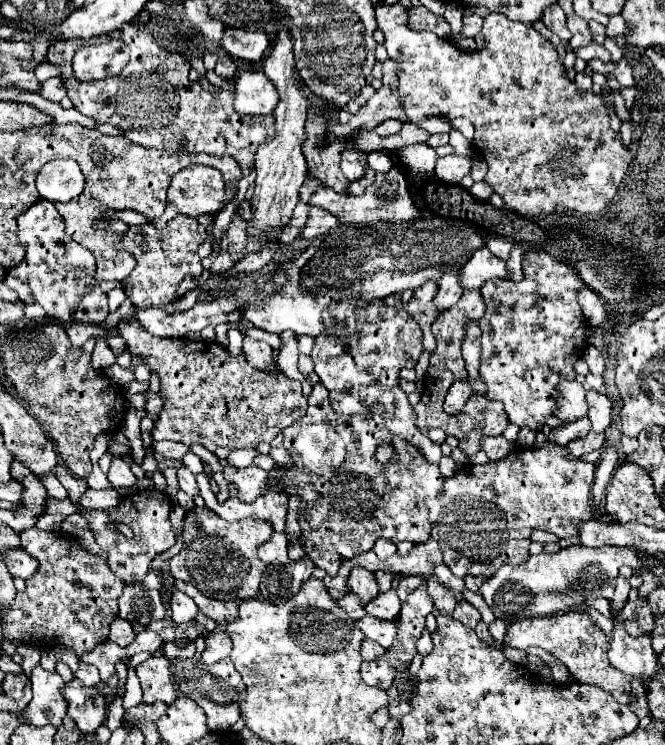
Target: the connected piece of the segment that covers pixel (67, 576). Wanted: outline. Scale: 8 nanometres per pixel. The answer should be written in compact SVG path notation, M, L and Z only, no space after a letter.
M27 528L27 532L21 532L21 546L25 552L29 552L33 558L39 560L39 570L35 576L27 580L25 592L19 592L15 598L15 604L5 608L5 626L3 626L3 636L7 640L15 642L27 642L42 650L42 641L50 648L50 640L61 642L65 646L71 646L77 656L83 652L95 648L97 644L107 640L109 634L109 624L117 618L117 598L123 592L123 580L111 572L107 566L107 560L95 554L89 554L77 544L77 538L71 534L63 532L43 532L37 528Z

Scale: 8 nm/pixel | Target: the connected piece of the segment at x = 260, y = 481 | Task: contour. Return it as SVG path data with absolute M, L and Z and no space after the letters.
M225 466L223 476L229 484L237 486L237 498L247 504L253 502L259 494L263 494L267 486L267 472L255 466L247 466L247 468Z

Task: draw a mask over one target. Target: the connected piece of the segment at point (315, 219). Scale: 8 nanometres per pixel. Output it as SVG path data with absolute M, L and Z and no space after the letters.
M311 208L301 236L307 240L315 240L317 236L327 234L335 226L337 226L337 218L333 214L327 214L327 210L323 210L323 208Z

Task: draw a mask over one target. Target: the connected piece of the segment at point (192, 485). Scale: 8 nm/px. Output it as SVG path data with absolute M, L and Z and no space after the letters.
M179 468L177 470L177 480L179 480L179 488L183 492L187 492L189 496L197 496L199 494L199 488L197 488L197 482L195 482L195 476L193 476L191 470Z

